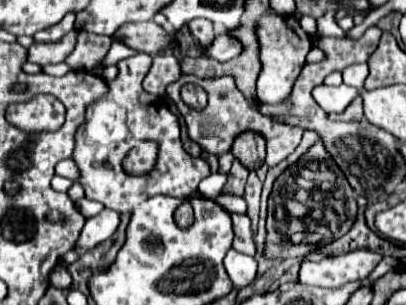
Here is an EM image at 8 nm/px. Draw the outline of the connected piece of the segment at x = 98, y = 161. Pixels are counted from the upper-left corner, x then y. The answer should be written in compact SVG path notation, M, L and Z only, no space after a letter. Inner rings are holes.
M135 54L131 58L119 60L119 76L109 82L109 94L99 98L87 108L85 124L77 132L77 148L73 160L81 170L81 186L89 200L101 202L105 208L115 212L131 212L147 196L169 194L175 198L187 198L197 192L199 182L211 174L211 166L203 158L193 158L185 152L179 138L177 116L157 98L143 90L141 80L151 68L149 54ZM141 140L155 140L161 146L159 162L155 170L147 176L129 176L121 168L125 154Z

